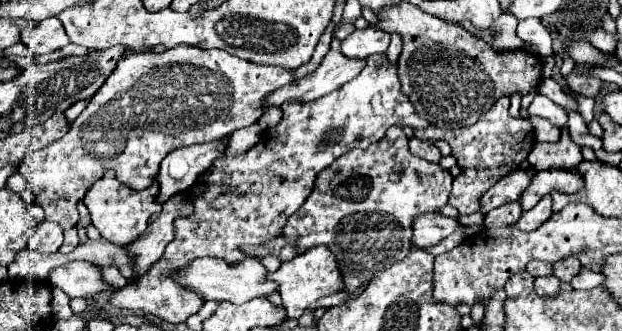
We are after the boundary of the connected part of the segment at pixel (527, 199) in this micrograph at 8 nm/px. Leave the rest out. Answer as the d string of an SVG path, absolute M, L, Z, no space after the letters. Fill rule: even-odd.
M548 168L540 170L534 178L528 190L522 194L522 206L524 210L530 210L542 196L558 190L562 194L576 194L580 188L584 188L582 174L566 168Z

